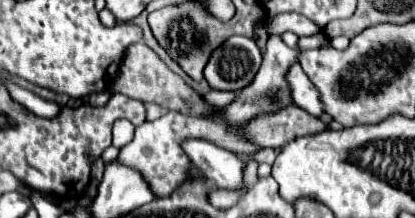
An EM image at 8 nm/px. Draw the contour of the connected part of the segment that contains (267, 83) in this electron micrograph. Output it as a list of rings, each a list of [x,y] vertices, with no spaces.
[[[269,34],[267,54],[263,58],[263,64],[261,64],[255,80],[249,86],[245,86],[241,92],[237,92],[237,100],[233,104],[229,104],[217,118],[191,118],[191,116],[183,116],[179,112],[167,112],[167,116],[161,116],[159,120],[145,122],[145,124],[137,126],[135,138],[127,146],[121,148],[121,154],[117,160],[137,168],[145,176],[145,180],[149,182],[151,190],[157,196],[169,196],[177,188],[177,184],[181,184],[185,180],[185,174],[197,172],[197,176],[203,176],[199,170],[193,168],[193,164],[189,164],[187,154],[181,148],[181,140],[203,138],[203,140],[209,140],[225,150],[237,152],[237,154],[253,154],[255,150],[259,150],[259,146],[243,140],[239,136],[239,128],[243,128],[251,118],[255,118],[257,114],[261,114],[265,110],[277,110],[277,108],[285,108],[291,104],[291,94],[289,94],[289,86],[285,82],[285,72],[289,70],[289,66],[293,62],[297,62],[297,52],[291,50],[281,40],[281,36]]]

